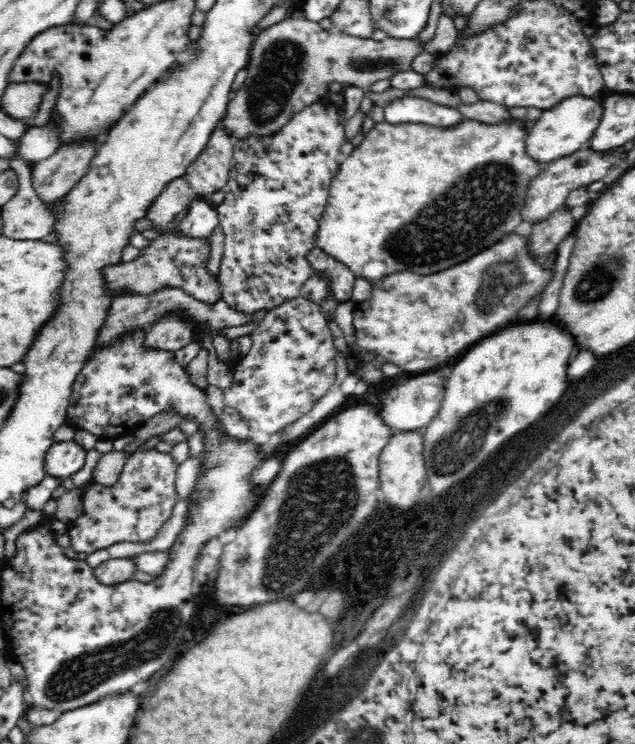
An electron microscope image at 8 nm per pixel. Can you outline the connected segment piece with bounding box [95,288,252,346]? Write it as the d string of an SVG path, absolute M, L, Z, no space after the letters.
M160 288L156 294L144 296L138 292L128 292L128 294L118 294L111 300L112 308L109 308L108 316L105 318L102 330L95 340L95 346L112 346L116 340L120 340L124 334L134 332L134 330L149 330L154 326L154 322L162 320L164 316L181 314L188 320L192 320L196 326L209 326L212 331L222 329L226 326L244 326L252 320L252 314L238 312L230 308L222 298L214 304L206 304L192 298L187 292L179 288Z

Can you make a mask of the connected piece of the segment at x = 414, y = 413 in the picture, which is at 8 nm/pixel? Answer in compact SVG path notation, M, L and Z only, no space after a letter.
M442 366L422 374L410 375L410 377L398 386L390 388L386 398L382 400L382 408L378 413L388 424L388 428L396 432L418 431L432 423L445 397L444 384L448 376L450 366Z

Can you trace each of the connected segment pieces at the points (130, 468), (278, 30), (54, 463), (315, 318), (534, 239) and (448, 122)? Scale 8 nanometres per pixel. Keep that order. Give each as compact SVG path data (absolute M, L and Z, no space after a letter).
M154 448L133 451L112 486L93 482L85 488L82 516L68 524L71 547L77 553L90 554L120 542L150 543L179 501L175 489L177 466L170 453Z
M288 16L283 21L264 29L252 42L249 62L247 64L247 77L235 99L229 101L225 117L220 125L226 127L226 131L234 140L244 137L267 137L280 130L297 112L300 112L309 104L326 100L328 86L332 82L338 82L343 86L358 86L365 92L378 80L390 80L394 72L406 72L412 70L412 62L425 52L424 42L418 37L411 39L397 39L386 37L382 41L370 38L350 36L340 30L325 30L317 21L307 18L295 18Z
M76 441L53 443L48 451L45 459L46 473L61 479L66 479L81 470L88 452Z
M302 296L268 310L249 335L252 346L248 354L238 357L231 367L232 381L224 390L225 407L236 409L250 428L274 434L308 414L319 398L329 392L336 380L337 348L320 306Z
M563 205L539 223L534 224L529 236L529 252L531 257L544 262L548 254L556 250L569 233L575 230L576 221L570 213L572 208Z
M412 96L390 101L383 111L385 121L390 124L428 124L448 128L464 119L457 107L447 107Z

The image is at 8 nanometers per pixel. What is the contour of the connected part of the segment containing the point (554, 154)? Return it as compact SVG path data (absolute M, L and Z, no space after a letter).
M574 95L543 110L534 121L532 129L527 133L525 149L528 156L544 165L584 148L600 124L602 112L606 108L602 107L603 105L604 102L594 97Z

